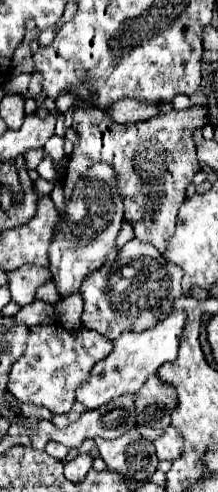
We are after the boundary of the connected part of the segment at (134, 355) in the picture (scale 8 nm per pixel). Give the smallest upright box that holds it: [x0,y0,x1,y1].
[77,312,185,410]

